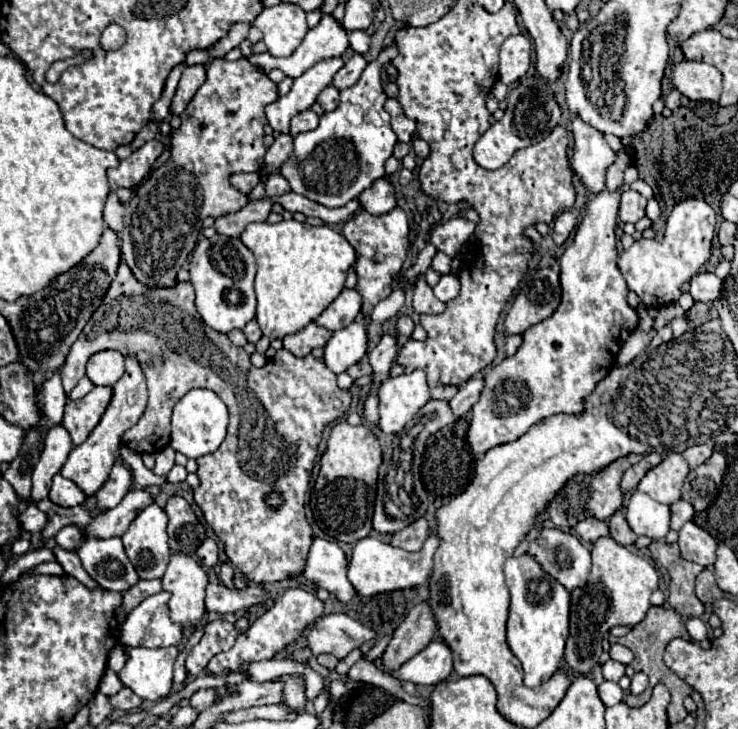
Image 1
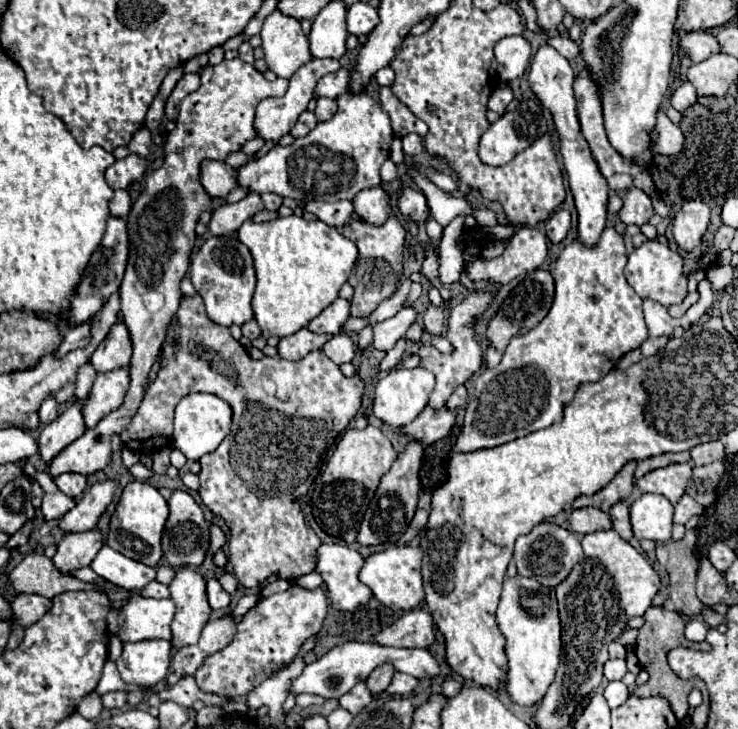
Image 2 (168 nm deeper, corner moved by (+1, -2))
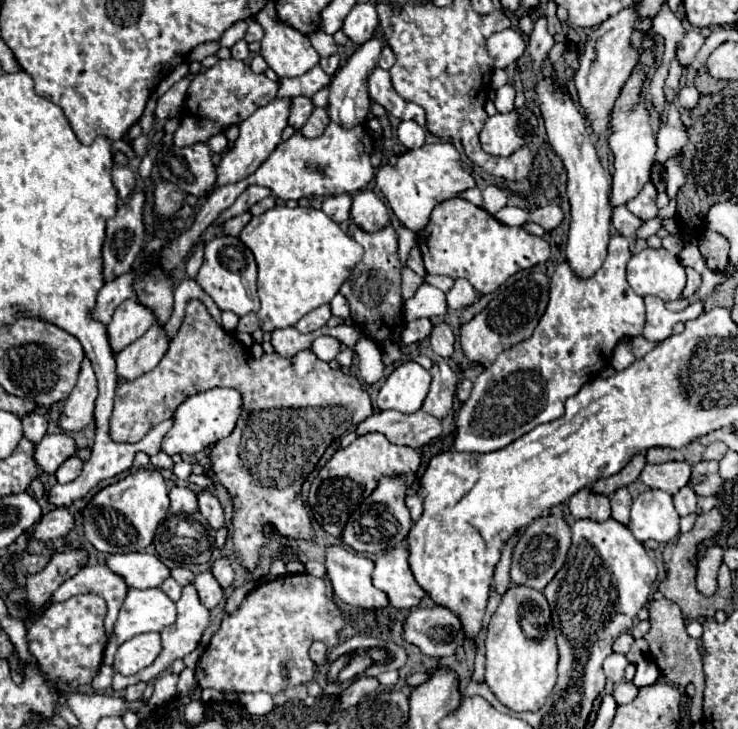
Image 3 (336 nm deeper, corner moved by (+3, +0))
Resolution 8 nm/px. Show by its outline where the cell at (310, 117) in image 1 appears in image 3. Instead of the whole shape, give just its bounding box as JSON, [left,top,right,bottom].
[289,97,313,129]

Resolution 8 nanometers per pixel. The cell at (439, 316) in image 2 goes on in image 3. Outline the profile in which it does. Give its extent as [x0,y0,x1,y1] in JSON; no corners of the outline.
[431,323,455,359]

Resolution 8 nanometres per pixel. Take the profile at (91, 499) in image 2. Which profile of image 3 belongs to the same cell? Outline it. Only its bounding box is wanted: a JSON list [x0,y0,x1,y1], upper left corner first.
[33,507,75,541]

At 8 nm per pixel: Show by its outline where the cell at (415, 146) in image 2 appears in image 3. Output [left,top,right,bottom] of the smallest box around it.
[397,121,425,149]

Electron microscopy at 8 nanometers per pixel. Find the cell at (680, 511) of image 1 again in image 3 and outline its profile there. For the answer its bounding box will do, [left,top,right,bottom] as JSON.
[673,485,697,517]

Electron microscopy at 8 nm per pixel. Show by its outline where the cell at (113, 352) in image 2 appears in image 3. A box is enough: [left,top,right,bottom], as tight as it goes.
[107,299,155,353]

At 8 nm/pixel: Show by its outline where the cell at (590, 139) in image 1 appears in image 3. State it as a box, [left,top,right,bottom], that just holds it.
[575,1,653,133]

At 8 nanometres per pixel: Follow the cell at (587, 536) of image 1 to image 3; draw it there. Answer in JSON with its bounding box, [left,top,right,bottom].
[569,489,611,521]

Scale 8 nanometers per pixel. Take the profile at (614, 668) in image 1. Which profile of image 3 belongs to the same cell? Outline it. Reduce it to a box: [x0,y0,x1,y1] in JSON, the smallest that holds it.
[603,653,629,683]

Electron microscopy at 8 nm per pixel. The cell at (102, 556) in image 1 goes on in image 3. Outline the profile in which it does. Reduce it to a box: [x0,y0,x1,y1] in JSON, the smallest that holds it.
[107,553,169,589]

